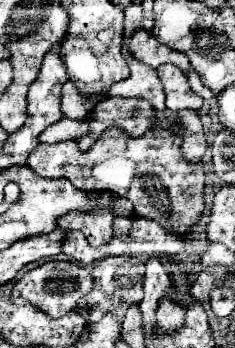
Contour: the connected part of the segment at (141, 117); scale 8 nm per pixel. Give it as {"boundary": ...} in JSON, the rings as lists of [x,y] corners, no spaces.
{"boundary":[[[108,98],[100,102],[90,114],[90,136],[78,140],[80,148],[88,150],[108,126],[120,126],[130,136],[140,136],[150,128],[152,110],[148,110],[148,102],[132,100],[132,98]]]}

